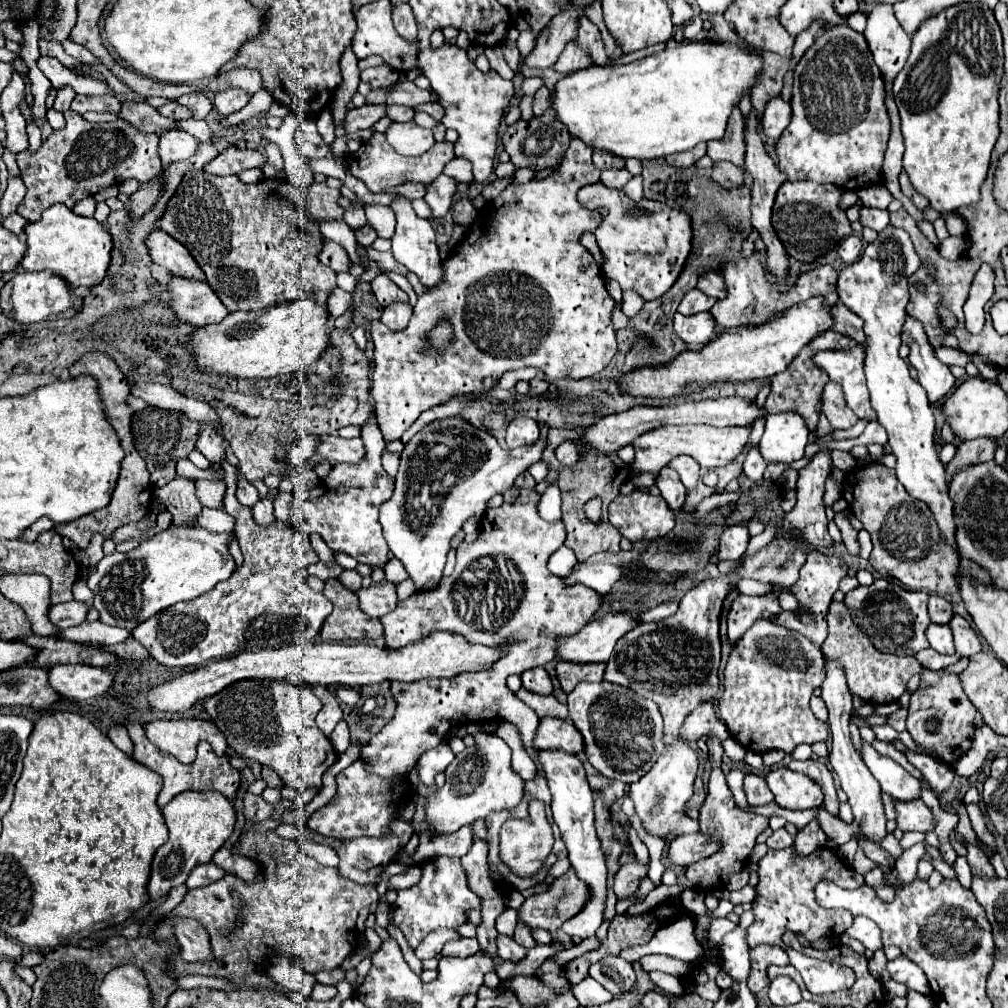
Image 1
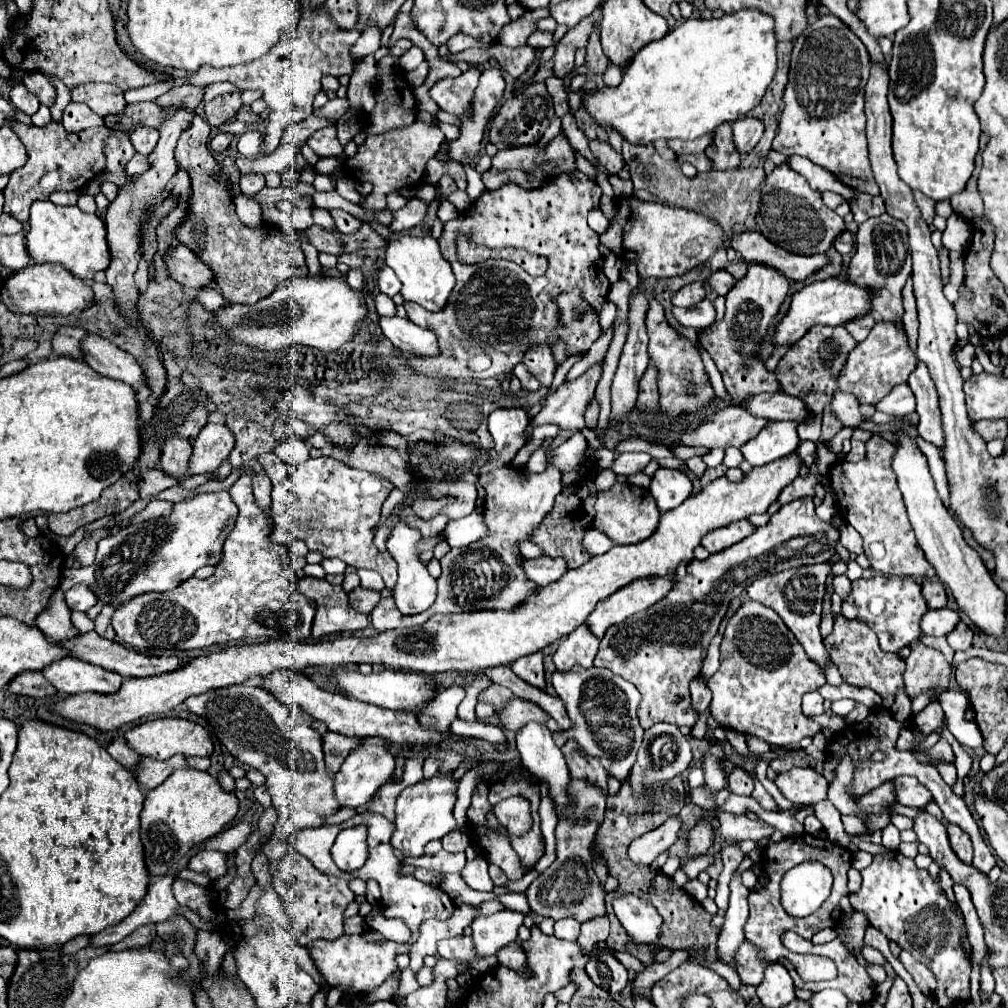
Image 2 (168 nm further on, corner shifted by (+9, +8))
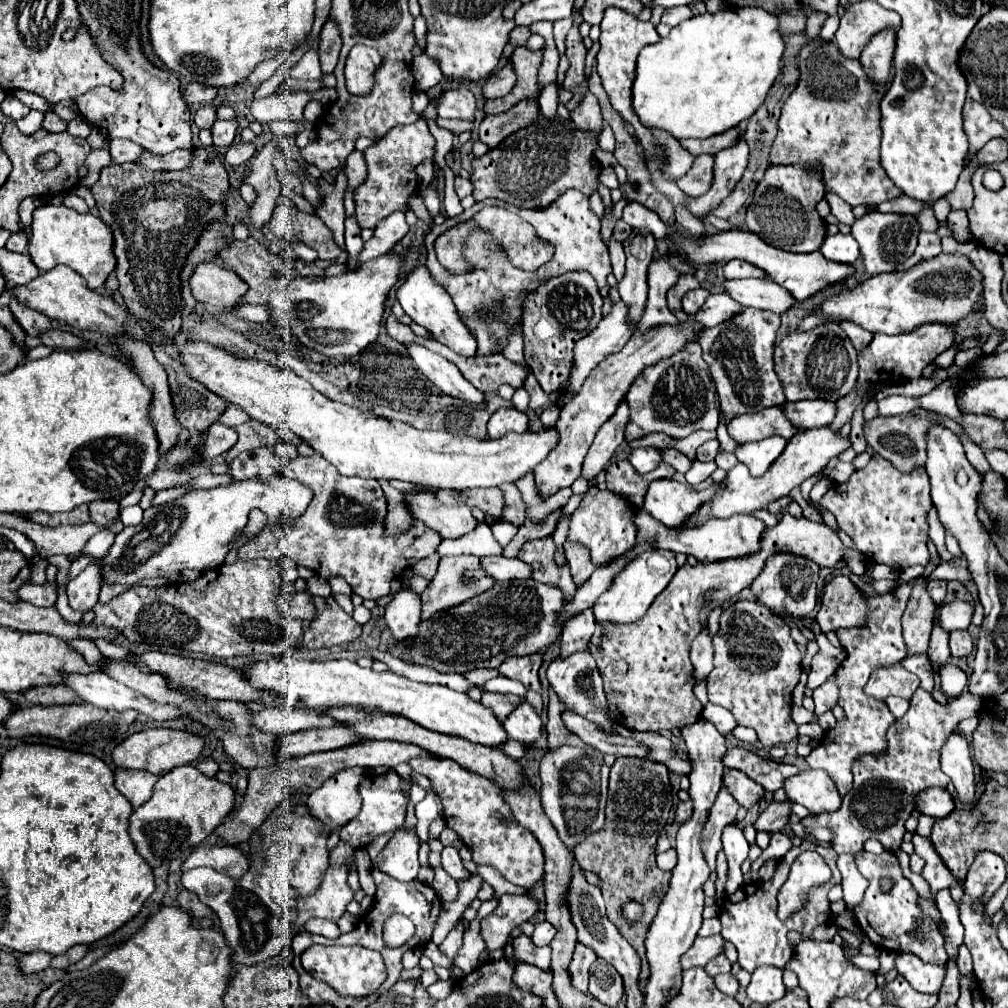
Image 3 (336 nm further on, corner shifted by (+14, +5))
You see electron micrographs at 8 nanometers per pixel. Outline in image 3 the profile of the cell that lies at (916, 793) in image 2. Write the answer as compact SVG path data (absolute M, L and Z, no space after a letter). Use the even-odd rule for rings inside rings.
M924 789L918 797L916 797L916 809L924 815L930 815L934 819L942 819L948 813L952 813L954 805L952 805L952 795L946 789Z

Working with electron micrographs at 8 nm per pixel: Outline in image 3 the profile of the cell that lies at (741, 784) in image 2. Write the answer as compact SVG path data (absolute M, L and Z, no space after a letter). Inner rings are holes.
M728 769L724 773L724 785L730 789L730 793L734 795L734 799L744 807L750 809L754 807L762 797L764 797L764 789L762 785L758 785L756 781L752 781L746 773L740 773L736 769Z

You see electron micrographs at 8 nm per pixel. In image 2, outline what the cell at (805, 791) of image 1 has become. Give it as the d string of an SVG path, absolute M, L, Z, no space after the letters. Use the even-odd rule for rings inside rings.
M793 768L775 776L781 794L793 804L817 804L827 798L829 784L813 768Z

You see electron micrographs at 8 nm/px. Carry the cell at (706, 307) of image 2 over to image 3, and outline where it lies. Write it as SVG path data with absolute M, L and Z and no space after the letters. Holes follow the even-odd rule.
M722 293L722 295L710 295L708 301L702 305L702 309L694 315L694 319L706 327L716 327L722 321L728 321L728 319L740 315L742 311L744 311L744 307L738 301L734 301L732 297Z

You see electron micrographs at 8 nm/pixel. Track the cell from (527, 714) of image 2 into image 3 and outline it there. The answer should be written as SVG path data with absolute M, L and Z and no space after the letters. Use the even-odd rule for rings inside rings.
M482 691L480 703L484 707L490 707L494 711L494 715L500 721L504 721L504 717L508 717L508 713L512 713L512 709L518 707L520 697L516 697L512 693L490 693L490 691Z

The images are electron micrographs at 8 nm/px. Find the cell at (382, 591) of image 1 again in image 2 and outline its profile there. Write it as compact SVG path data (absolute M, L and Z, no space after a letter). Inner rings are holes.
M357 586L353 592L351 592L351 608L357 610L357 612L363 612L363 614L369 614L373 610L373 606L377 606L377 602L381 600L381 592L377 590L371 590L371 588L363 588L363 586Z

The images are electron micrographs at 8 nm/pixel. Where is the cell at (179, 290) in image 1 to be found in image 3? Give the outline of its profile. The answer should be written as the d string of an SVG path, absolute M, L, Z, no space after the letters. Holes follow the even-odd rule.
M244 303L244 305L238 305L234 309L234 313L238 317L242 317L246 321L254 321L254 323L258 323L258 321L268 323L270 321L270 307L268 305L248 305L248 303Z

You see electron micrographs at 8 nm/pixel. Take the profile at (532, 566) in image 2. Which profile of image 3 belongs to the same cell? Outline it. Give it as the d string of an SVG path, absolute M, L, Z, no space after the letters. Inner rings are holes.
M488 555L480 557L480 565L488 577L496 581L510 581L510 579L528 579L532 569L520 559L506 559L502 555Z

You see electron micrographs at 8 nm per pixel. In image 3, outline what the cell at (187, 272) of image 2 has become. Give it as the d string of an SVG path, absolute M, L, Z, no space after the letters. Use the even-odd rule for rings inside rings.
M200 263L190 277L190 287L198 301L222 311L232 311L248 291L248 285L236 273L222 269L218 263Z

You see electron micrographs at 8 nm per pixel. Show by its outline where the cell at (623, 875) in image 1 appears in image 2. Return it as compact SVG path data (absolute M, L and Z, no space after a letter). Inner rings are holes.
M673 816L665 824L661 824L659 828L633 840L629 846L631 862L641 864L641 866L649 866L661 852L669 850L669 846L677 840L679 828L681 828L681 822L677 816Z

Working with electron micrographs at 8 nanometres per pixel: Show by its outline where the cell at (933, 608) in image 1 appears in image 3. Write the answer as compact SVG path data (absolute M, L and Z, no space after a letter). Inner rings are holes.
M932 579L932 581L928 583L928 593L930 593L930 597L934 599L936 605L940 605L940 603L944 601L946 585L948 585L948 581L938 581L938 579Z

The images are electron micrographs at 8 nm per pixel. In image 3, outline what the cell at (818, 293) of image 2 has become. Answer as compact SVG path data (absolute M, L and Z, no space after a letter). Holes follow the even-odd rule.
M940 253L938 257L920 261L912 269L906 271L892 271L892 273L880 273L864 283L860 283L856 289L848 289L840 295L834 295L832 299L824 301L822 307L816 311L816 315L840 315L856 325L862 325L864 329L872 333L906 333L912 329L918 329L924 323L944 323L944 325L956 325L958 321L966 319L978 309L978 301L984 295L984 275L972 265L972 261L962 253Z

